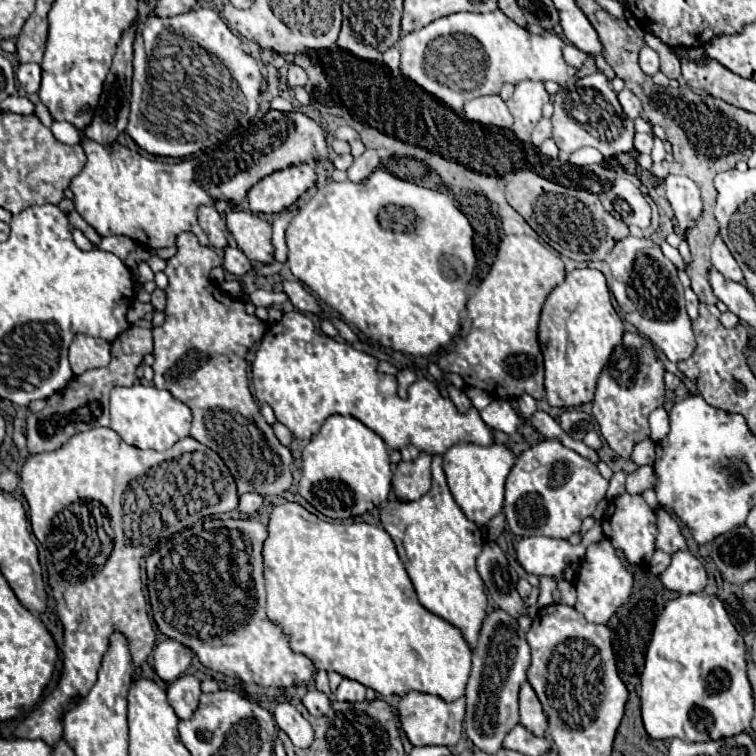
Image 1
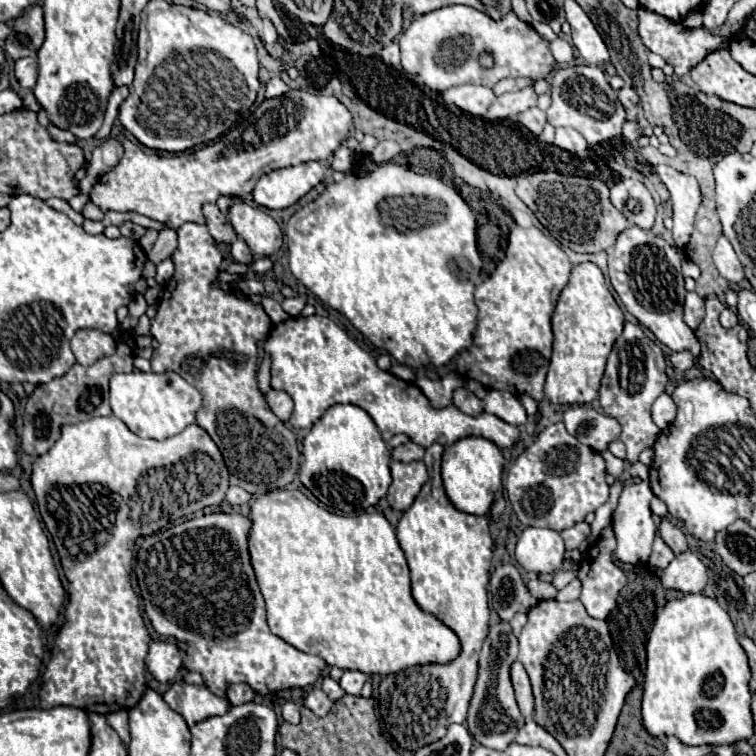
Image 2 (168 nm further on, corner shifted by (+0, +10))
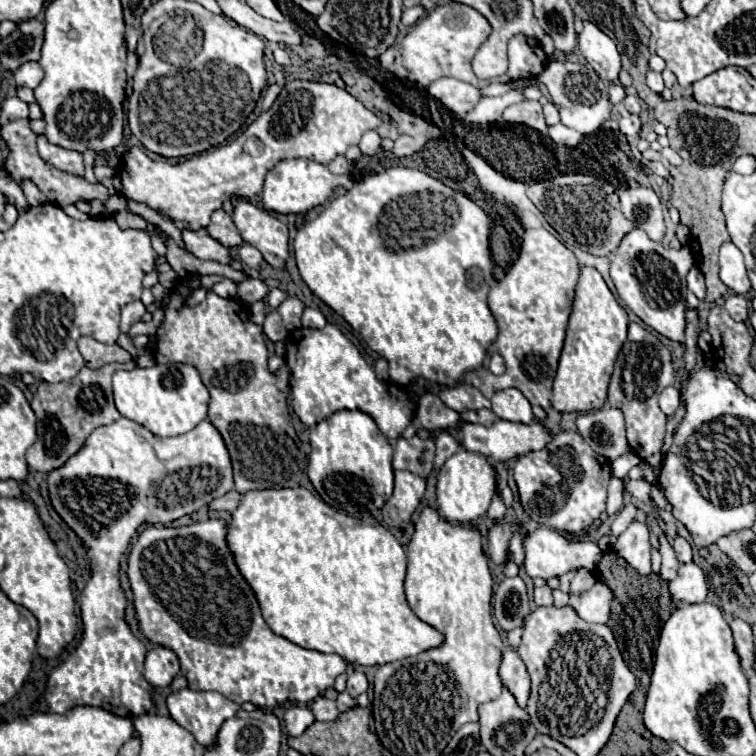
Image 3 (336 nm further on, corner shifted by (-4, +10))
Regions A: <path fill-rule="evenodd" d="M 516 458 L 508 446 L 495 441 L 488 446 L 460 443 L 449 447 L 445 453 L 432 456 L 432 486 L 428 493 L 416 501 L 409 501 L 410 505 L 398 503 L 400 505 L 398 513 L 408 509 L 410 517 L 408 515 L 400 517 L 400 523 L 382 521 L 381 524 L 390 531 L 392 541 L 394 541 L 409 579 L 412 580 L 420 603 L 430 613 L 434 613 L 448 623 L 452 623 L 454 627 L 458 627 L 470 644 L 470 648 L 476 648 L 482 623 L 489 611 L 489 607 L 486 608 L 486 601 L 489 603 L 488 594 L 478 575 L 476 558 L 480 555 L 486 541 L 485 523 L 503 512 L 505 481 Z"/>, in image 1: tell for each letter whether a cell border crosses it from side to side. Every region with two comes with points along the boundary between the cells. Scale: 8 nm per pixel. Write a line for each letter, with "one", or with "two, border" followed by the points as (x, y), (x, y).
A: two, border (441, 454), (442, 470), (451, 496), (470, 520), (483, 527)

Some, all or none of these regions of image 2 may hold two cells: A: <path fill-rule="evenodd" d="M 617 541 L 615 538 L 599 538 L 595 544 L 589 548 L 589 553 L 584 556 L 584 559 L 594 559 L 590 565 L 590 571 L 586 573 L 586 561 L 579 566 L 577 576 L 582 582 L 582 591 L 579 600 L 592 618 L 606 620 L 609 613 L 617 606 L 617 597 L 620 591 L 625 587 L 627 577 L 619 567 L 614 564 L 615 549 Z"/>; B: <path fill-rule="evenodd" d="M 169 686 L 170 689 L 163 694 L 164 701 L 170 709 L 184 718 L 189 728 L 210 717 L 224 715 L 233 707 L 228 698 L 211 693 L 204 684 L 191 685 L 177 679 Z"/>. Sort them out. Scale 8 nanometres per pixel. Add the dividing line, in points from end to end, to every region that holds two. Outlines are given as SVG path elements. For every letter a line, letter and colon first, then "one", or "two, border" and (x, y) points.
A: one
B: one

